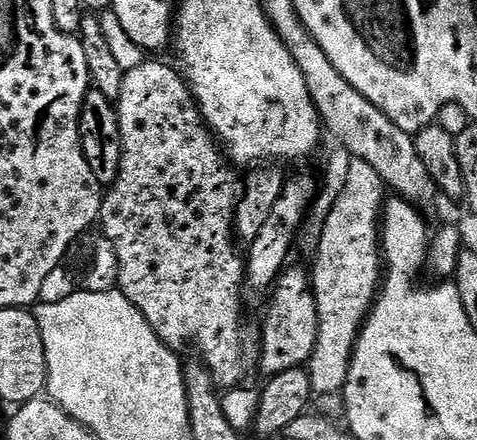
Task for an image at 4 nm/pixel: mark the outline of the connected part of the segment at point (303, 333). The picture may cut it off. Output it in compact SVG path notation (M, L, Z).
M284 268L279 274L266 306L268 309L267 318L263 321L263 353L261 349L257 365L260 370L263 368L267 372L268 378L276 377L278 373L304 368L317 347L319 320L315 292L311 289L311 274L306 268L291 268Z

